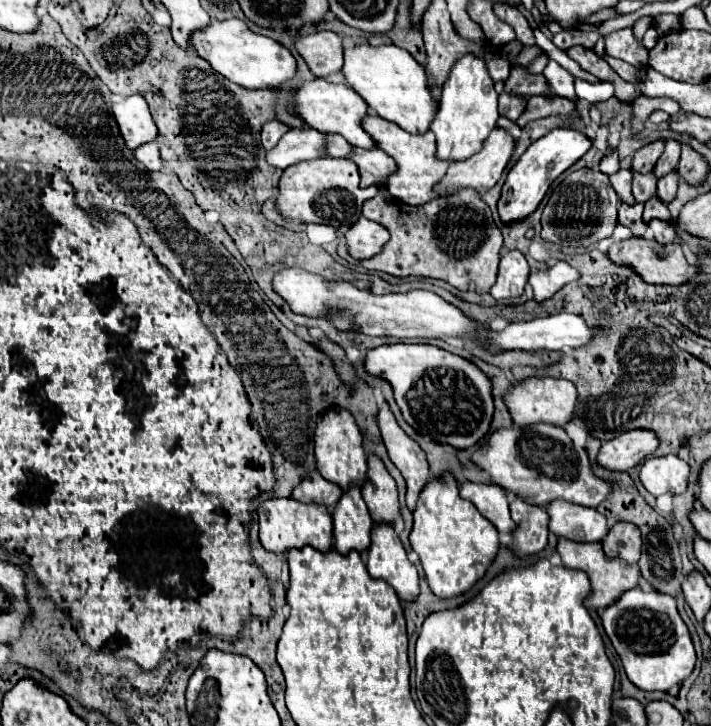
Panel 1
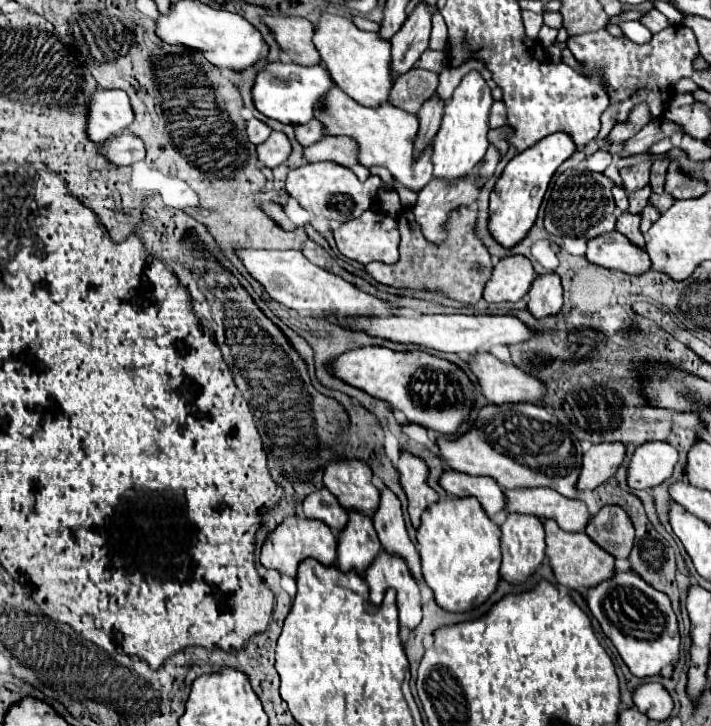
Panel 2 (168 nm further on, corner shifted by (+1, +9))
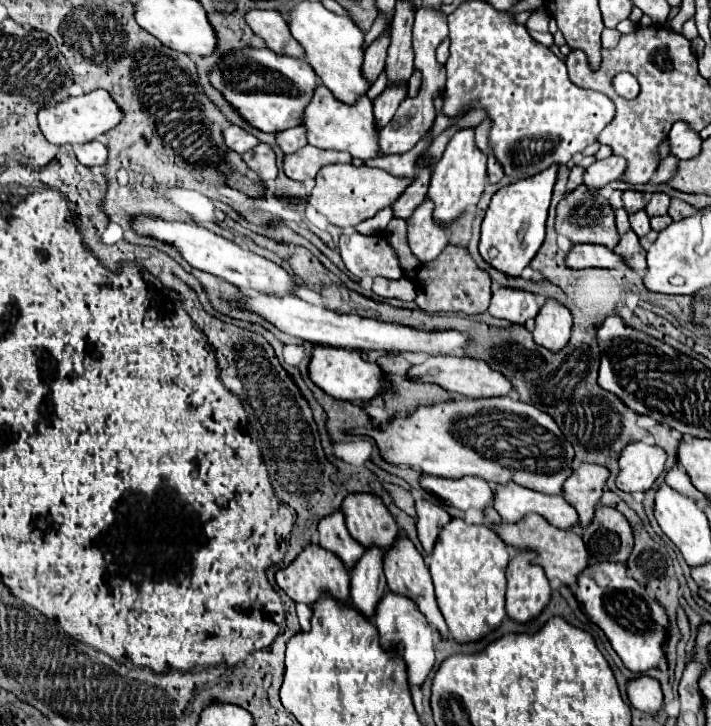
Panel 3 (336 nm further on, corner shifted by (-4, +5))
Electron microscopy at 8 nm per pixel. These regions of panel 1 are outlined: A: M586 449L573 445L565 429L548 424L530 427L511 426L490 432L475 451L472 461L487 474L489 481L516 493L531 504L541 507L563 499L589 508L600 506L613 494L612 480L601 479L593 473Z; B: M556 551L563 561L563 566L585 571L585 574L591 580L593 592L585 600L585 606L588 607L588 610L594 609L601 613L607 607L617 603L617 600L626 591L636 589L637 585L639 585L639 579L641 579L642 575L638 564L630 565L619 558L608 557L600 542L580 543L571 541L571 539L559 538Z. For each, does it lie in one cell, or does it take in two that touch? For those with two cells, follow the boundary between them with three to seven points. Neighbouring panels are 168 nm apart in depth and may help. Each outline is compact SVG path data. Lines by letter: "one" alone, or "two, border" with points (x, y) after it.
A: one
B: one

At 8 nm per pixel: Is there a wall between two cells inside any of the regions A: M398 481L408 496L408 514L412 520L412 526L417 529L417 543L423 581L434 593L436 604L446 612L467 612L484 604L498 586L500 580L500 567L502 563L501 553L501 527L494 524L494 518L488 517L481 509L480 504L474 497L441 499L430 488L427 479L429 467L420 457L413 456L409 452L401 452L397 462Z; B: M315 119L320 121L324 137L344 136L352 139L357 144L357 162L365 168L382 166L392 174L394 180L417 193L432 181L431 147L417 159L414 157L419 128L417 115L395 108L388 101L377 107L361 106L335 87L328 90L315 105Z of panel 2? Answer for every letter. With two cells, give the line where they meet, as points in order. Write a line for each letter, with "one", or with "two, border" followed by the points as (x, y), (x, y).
A: two, border (440, 498), (422, 513), (418, 529)
B: one

